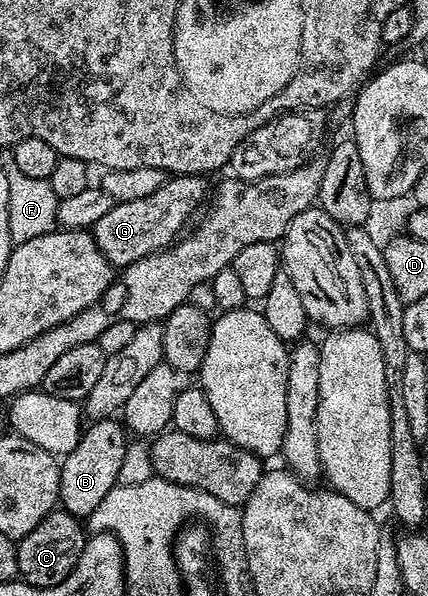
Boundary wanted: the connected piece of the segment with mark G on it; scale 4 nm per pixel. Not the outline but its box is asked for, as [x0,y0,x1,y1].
[92,175,208,270]

